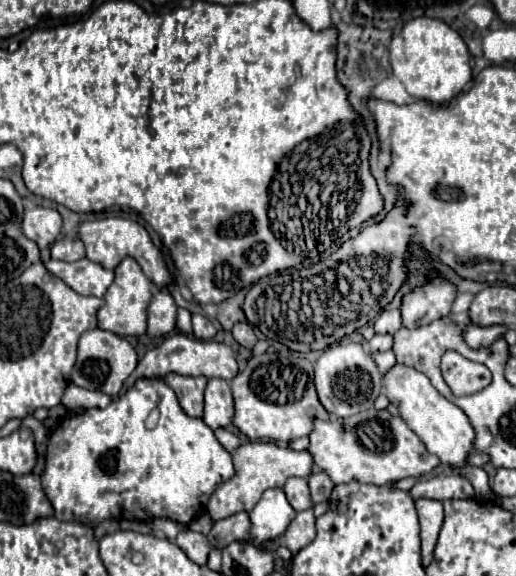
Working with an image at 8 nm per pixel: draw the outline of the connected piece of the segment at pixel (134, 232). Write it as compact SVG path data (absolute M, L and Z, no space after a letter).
M105 217L105 219L95 219L95 221L85 221L77 229L77 237L85 245L87 259L103 265L105 269L115 269L125 257L133 257L141 265L143 273L157 287L163 287L169 283L169 271L163 263L163 257L161 257L159 249L151 243L151 237L145 231L145 227L141 227L139 223L135 223L131 219L123 219L123 217Z

